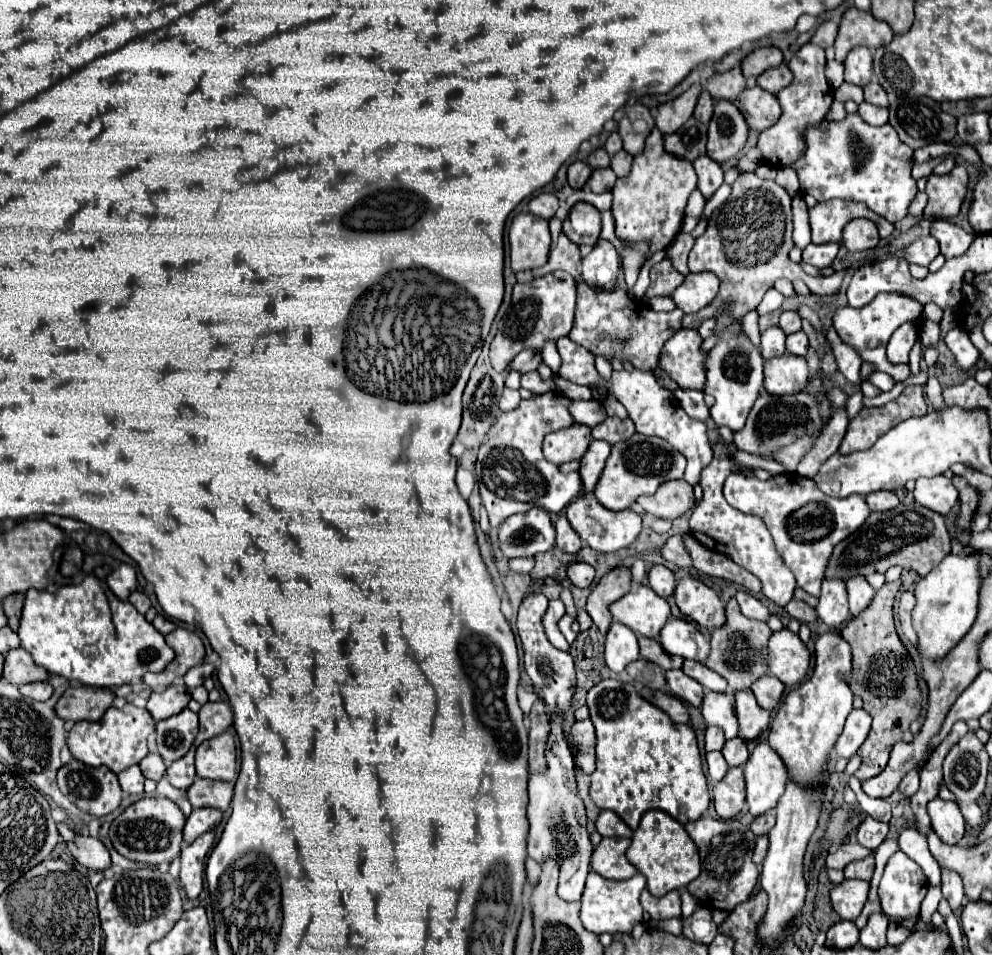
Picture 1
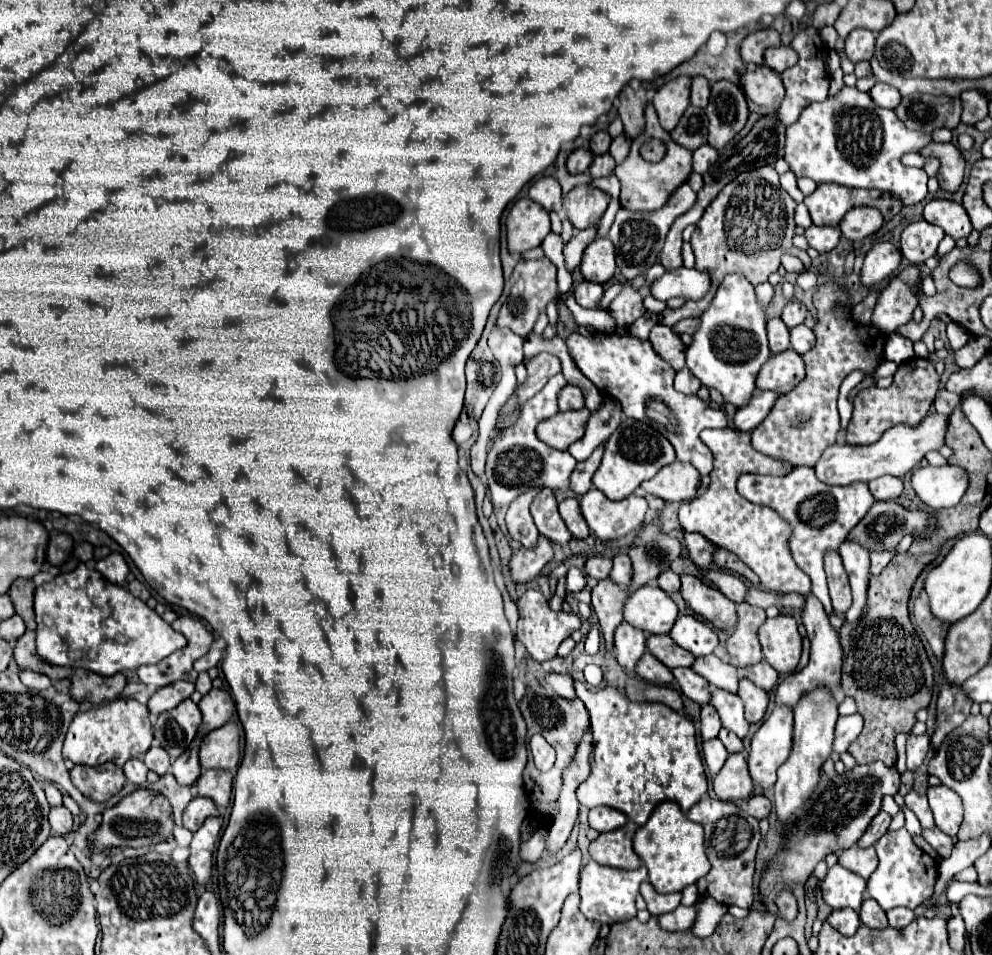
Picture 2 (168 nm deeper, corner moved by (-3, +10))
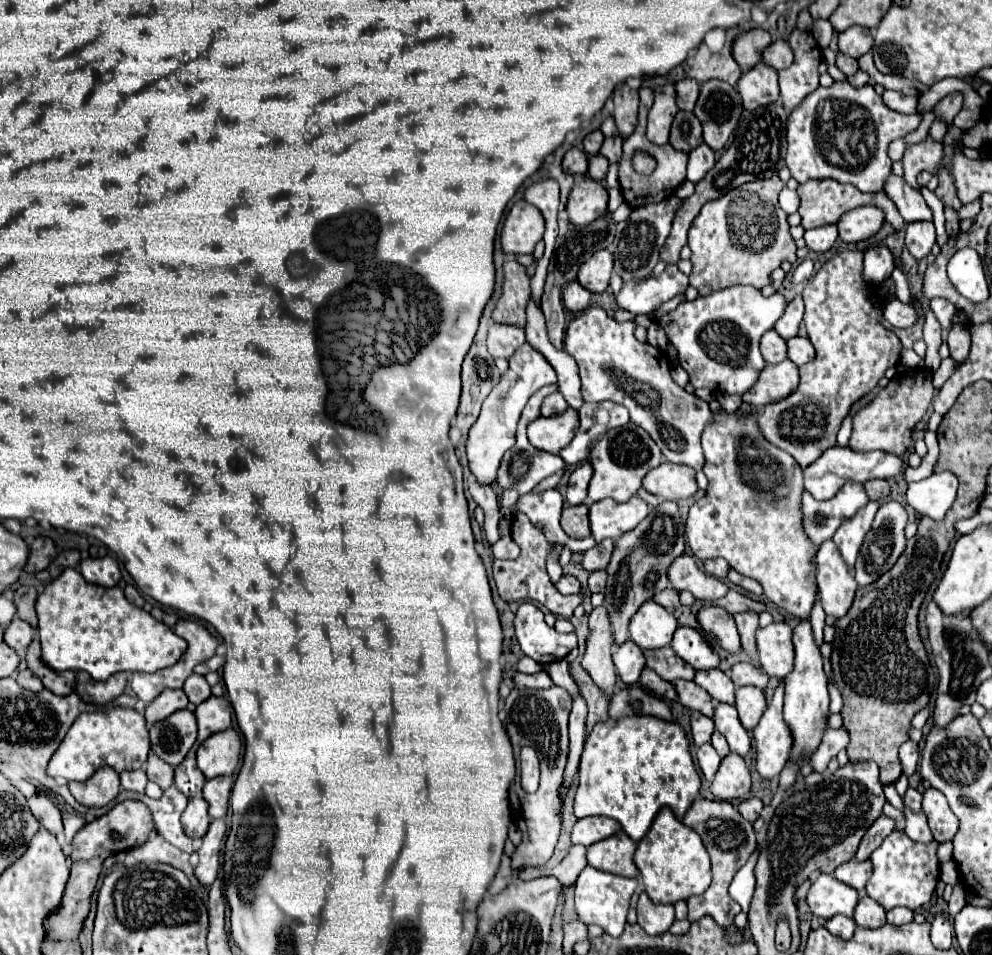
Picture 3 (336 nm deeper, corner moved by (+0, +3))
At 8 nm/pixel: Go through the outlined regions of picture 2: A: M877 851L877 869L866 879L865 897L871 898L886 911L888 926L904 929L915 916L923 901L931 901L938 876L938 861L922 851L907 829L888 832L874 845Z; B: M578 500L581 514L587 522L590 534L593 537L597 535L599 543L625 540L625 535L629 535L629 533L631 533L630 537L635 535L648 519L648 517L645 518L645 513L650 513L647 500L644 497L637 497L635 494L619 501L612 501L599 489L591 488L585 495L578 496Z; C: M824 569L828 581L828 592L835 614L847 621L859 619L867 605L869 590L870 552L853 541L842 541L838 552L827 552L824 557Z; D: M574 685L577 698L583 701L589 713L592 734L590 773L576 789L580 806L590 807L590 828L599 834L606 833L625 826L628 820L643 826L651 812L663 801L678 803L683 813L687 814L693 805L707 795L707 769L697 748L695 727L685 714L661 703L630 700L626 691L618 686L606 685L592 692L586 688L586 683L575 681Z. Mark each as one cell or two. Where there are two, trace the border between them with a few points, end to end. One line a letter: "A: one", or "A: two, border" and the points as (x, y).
A: two, border (886, 911), (897, 906), (904, 906), (915, 911)
B: one
C: two, border (838, 552), (851, 592), (851, 603), (844, 616)
D: two, border (590, 808), (599, 805), (617, 808), (628, 819)

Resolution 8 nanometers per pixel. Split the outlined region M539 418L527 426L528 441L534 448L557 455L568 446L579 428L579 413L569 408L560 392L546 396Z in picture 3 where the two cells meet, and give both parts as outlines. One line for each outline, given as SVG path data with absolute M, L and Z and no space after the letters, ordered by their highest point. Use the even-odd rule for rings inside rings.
M553 392L553 394L549 394L549 396L546 396L543 400L540 415L544 417L554 416L563 412L566 408L569 408L568 404L560 392Z
M566 408L554 416L539 416L527 426L528 441L534 448L557 455L568 446L579 428L579 413Z

